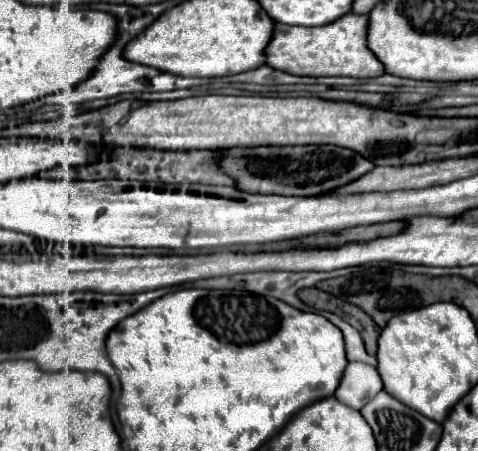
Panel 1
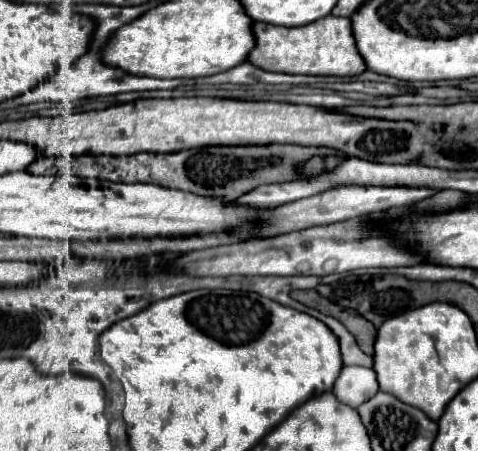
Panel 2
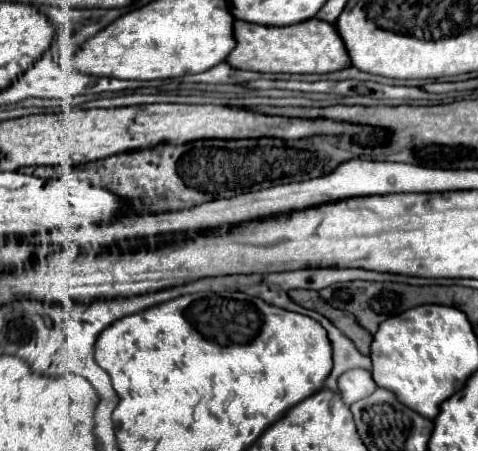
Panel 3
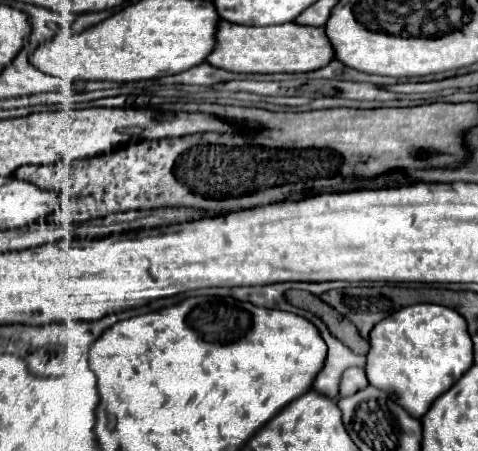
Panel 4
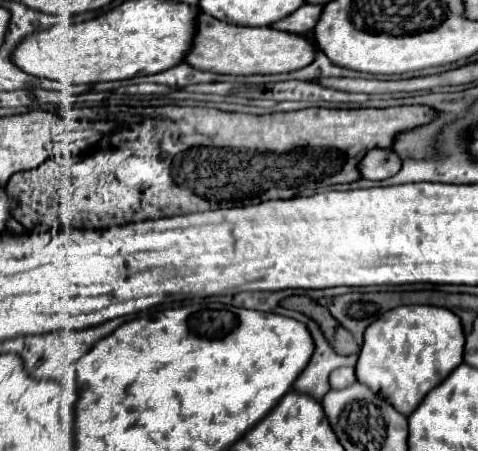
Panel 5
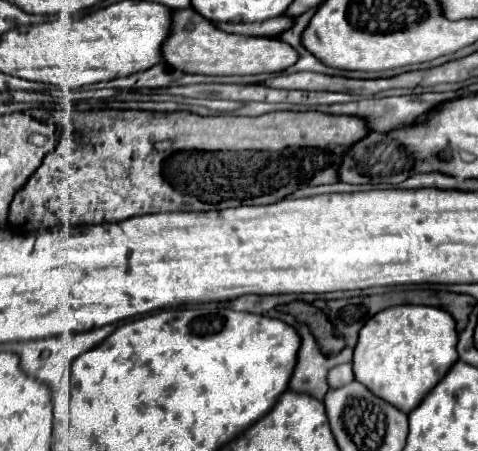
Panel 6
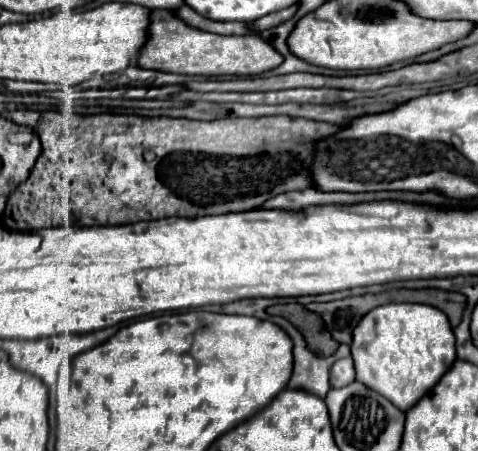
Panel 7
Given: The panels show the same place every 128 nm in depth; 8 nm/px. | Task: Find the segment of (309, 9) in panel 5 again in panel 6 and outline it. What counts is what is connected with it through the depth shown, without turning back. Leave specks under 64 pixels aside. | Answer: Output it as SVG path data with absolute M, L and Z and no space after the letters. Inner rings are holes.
M276 16L264 22L250 22L250 24L230 24L230 22L216 22L216 28L232 34L246 34L246 36L278 36L280 32L292 26L292 18Z

